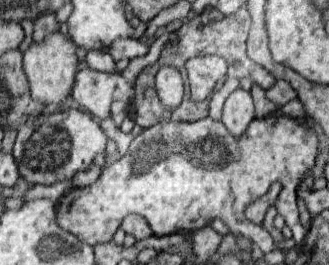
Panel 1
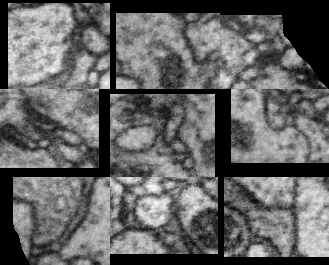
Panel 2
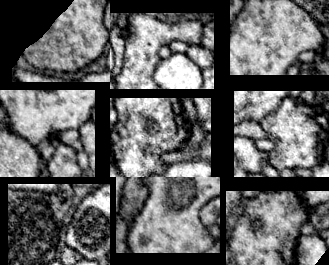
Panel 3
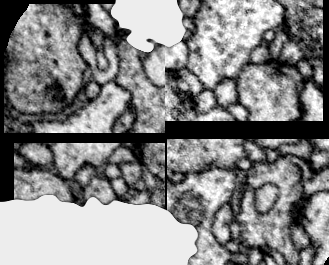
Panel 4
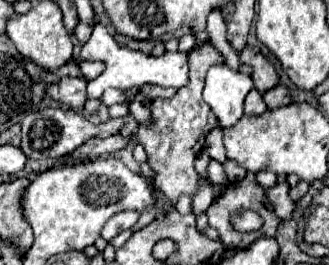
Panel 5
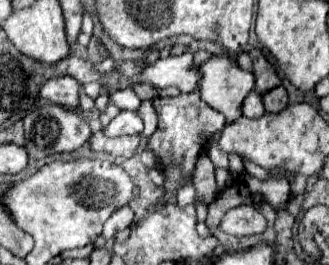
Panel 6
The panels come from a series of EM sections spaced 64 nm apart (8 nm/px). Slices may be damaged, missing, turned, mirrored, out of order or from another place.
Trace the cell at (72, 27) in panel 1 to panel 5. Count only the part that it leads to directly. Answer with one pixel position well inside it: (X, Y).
(125, 70)

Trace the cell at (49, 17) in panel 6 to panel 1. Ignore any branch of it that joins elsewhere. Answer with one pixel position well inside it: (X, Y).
(51, 66)

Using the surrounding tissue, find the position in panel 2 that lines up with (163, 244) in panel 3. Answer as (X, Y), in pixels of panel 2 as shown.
(279, 182)

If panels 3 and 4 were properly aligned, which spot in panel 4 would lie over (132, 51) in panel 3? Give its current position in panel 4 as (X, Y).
(123, 50)

